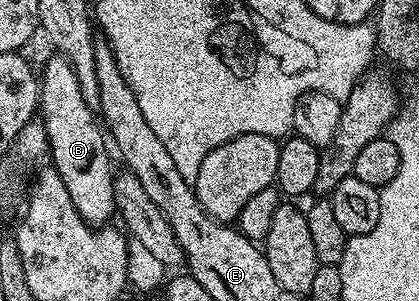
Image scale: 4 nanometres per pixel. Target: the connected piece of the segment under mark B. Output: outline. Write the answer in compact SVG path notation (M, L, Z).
M52 56L45 64L44 71L39 71L38 81L38 110L48 136L51 165L58 176L62 176L62 184L66 184L66 192L70 192L70 200L74 200L74 208L78 208L78 216L82 216L84 222L93 228L111 223L116 214L116 205L112 184L114 169L108 159L110 146L93 107L88 106L82 97L82 87L78 85L78 76L74 76L74 68L70 68L65 58Z

